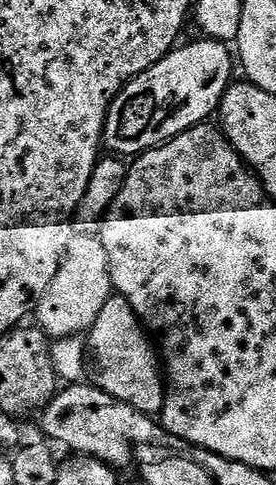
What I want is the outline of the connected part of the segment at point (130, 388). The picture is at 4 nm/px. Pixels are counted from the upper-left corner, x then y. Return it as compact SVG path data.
M114 293L100 309L100 317L88 332L88 355L92 367L98 372L92 375L93 386L99 387L121 403L127 403L151 417L161 412L166 400L164 371L160 366L160 355L132 305L124 296Z

